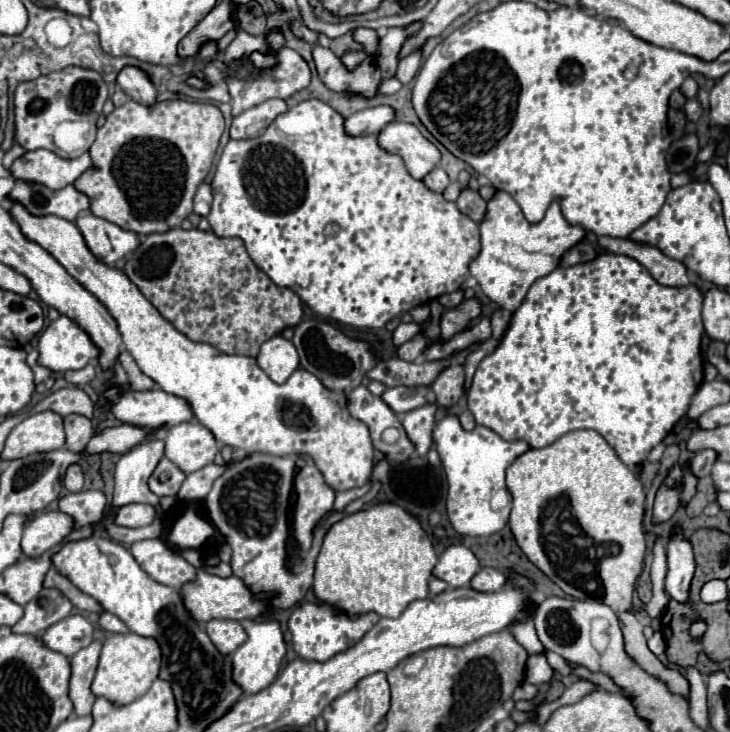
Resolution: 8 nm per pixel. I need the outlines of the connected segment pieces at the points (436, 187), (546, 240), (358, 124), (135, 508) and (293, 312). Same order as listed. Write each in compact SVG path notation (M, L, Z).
M433 168L433 172L429 172L423 182L427 184L429 190L433 192L443 192L447 186L449 186L449 178L447 178L447 172L443 168Z
M497 192L495 198L487 204L487 216L479 224L481 228L481 254L471 262L471 274L477 278L485 296L497 302L501 308L515 312L529 286L553 272L557 268L557 260L561 260L561 252L569 250L583 238L583 228L573 228L561 216L559 202L553 202L545 214L545 218L537 224L529 224L519 208L519 204L507 194Z
M375 106L361 110L345 120L345 130L351 136L365 136L365 134L379 134L389 122L395 120L395 108L391 106Z
M127 504L125 508L119 508L115 514L115 522L119 526L127 526L127 528L139 528L139 526L147 526L153 522L157 510L151 504Z
M173 228L163 234L149 234L143 238L141 246L127 256L123 270L133 284L137 284L141 294L159 310L159 314L181 334L193 342L211 344L223 354L243 354L255 358L265 340L281 334L285 328L297 326L303 316L299 296L289 288L275 286L269 276L253 264L241 238L221 238L215 236L213 230L201 232L197 228Z

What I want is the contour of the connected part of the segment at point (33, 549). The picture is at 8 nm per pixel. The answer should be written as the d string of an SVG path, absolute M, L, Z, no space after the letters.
M39 512L33 522L25 526L21 548L25 556L41 556L45 548L59 544L71 530L73 518L65 512Z

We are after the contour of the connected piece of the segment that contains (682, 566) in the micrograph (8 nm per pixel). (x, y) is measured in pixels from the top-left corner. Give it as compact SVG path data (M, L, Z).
M677 530L671 536L671 540L667 542L665 590L673 600L677 600L681 604L689 602L689 586L693 580L693 572L695 572L693 548Z

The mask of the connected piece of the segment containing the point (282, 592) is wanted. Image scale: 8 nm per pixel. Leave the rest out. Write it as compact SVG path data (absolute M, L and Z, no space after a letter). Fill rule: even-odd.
M253 452L237 462L229 462L227 470L215 480L205 498L213 524L227 538L227 544L233 550L233 574L241 576L241 580L249 580L249 584L253 584L253 592L277 592L279 598L273 600L273 606L277 608L291 608L305 596L313 582L313 576L289 578L285 566L289 538L287 510L293 494L293 478L293 458Z

